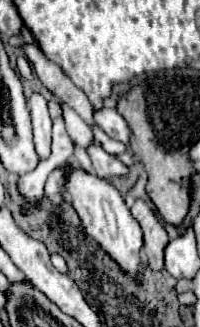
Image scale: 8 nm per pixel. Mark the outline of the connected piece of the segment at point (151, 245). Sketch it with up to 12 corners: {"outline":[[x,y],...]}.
{"outline":[[143,200],[131,214],[143,228],[143,252],[153,270],[163,270],[169,244],[165,228]]}

